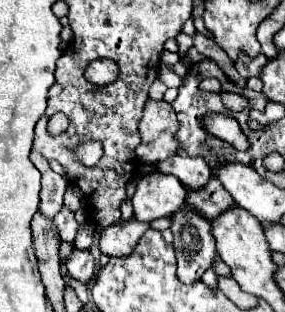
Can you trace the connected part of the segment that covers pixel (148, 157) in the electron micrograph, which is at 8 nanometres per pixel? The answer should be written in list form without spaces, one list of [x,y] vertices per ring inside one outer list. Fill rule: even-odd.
[[[149,101],[143,109],[139,121],[141,143],[137,147],[137,157],[143,163],[157,165],[171,155],[179,153],[179,141],[175,133],[179,129],[173,107],[167,101]]]

